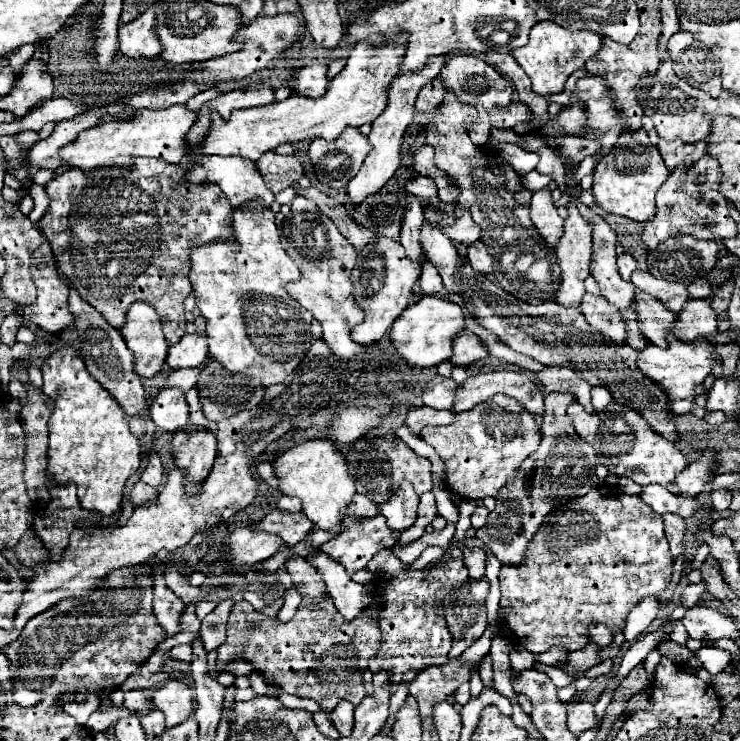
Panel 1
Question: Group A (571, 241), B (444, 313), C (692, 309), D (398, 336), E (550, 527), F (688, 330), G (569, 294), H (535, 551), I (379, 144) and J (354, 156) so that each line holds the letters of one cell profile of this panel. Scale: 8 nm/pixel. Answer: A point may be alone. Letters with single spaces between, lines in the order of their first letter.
A G
B D
C F
E H
I
J

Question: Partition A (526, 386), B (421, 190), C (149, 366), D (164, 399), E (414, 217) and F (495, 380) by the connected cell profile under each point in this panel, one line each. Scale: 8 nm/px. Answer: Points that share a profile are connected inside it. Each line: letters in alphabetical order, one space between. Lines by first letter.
A F
B
C
D
E

